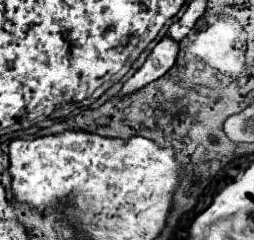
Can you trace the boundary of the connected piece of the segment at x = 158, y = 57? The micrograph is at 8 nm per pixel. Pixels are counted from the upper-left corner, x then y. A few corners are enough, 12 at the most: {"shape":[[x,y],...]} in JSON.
{"shape":[[164,36],[146,62],[124,82],[130,94],[164,76],[174,66],[180,44]]}

